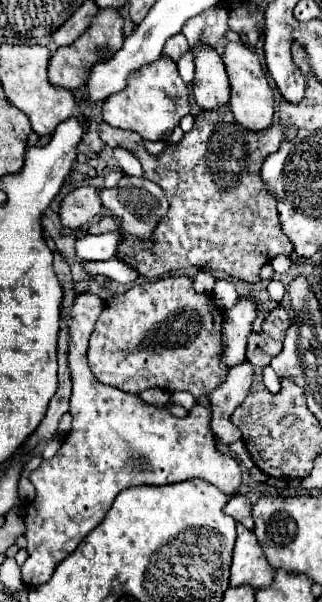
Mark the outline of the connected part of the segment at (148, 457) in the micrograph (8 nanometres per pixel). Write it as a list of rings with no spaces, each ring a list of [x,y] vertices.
[[[78,296],[72,312],[68,312],[72,430],[56,456],[30,474],[36,498],[26,506],[24,516],[28,558],[22,564],[22,580],[26,586],[48,582],[56,566],[104,520],[116,496],[130,486],[164,486],[200,478],[234,496],[242,482],[238,462],[216,448],[206,406],[196,404],[186,418],[174,418],[168,408],[146,404],[138,394],[106,386],[92,376],[86,360],[88,332],[94,330],[102,308],[104,300],[100,296]]]

